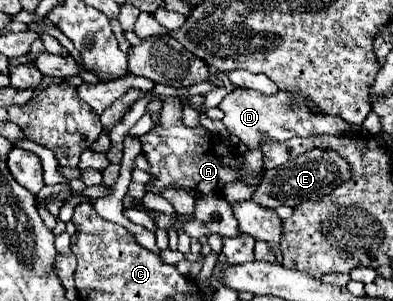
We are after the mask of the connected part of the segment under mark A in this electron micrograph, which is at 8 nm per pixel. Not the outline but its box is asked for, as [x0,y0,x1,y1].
[140,97,262,199]

